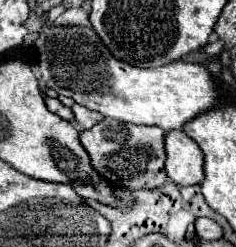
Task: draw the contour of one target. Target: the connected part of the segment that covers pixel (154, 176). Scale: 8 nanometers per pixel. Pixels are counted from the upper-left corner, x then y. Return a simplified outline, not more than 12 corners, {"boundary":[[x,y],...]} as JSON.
{"boundary":[[103,119],[81,131],[93,169],[133,193],[159,189],[165,131]]}

